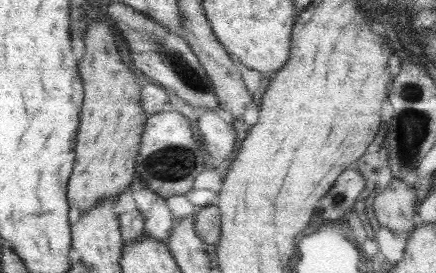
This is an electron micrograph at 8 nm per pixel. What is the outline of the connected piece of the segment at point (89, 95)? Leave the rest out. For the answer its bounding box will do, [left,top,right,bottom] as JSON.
[66,20,147,212]

